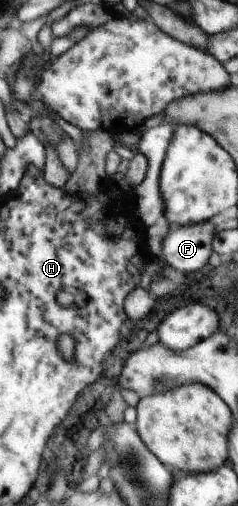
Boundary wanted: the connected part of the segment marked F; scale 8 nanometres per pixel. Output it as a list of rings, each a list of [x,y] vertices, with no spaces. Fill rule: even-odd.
[[[204,221],[196,225],[171,227],[163,240],[160,258],[183,274],[202,269],[212,255],[213,225],[212,221]]]

